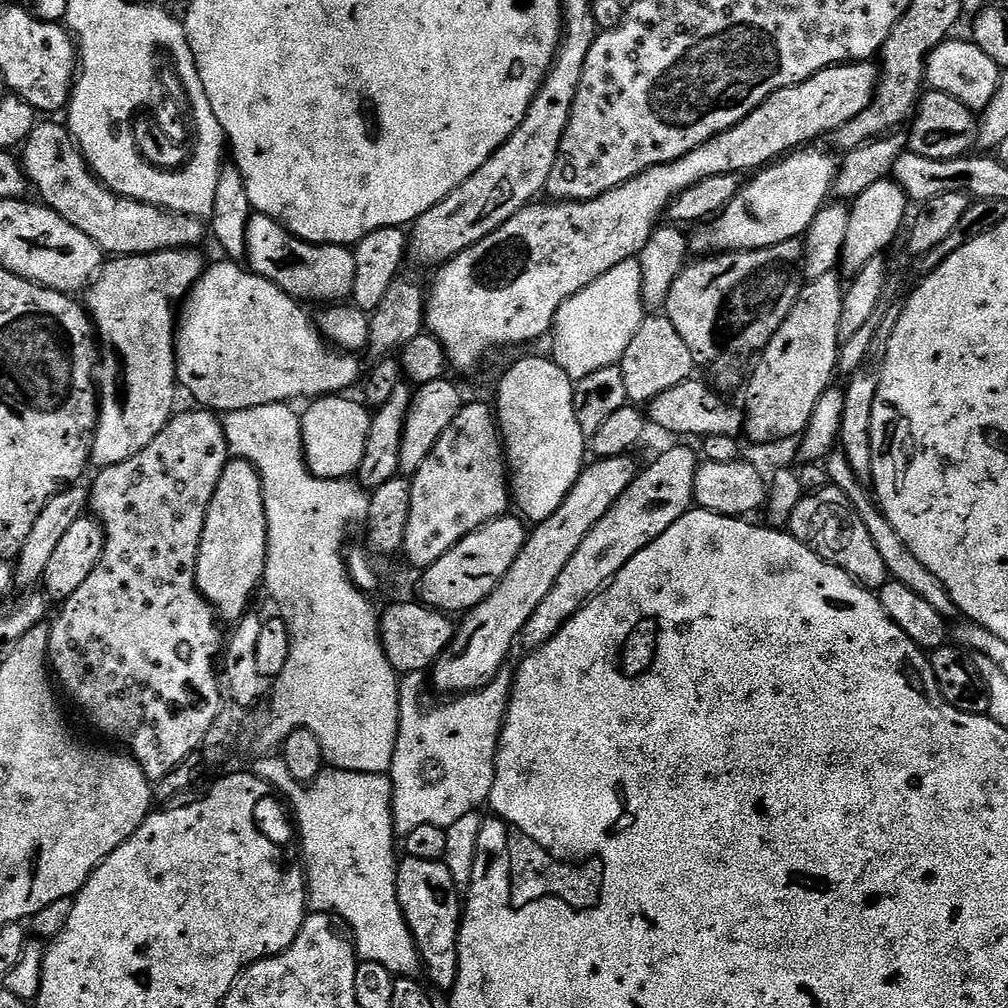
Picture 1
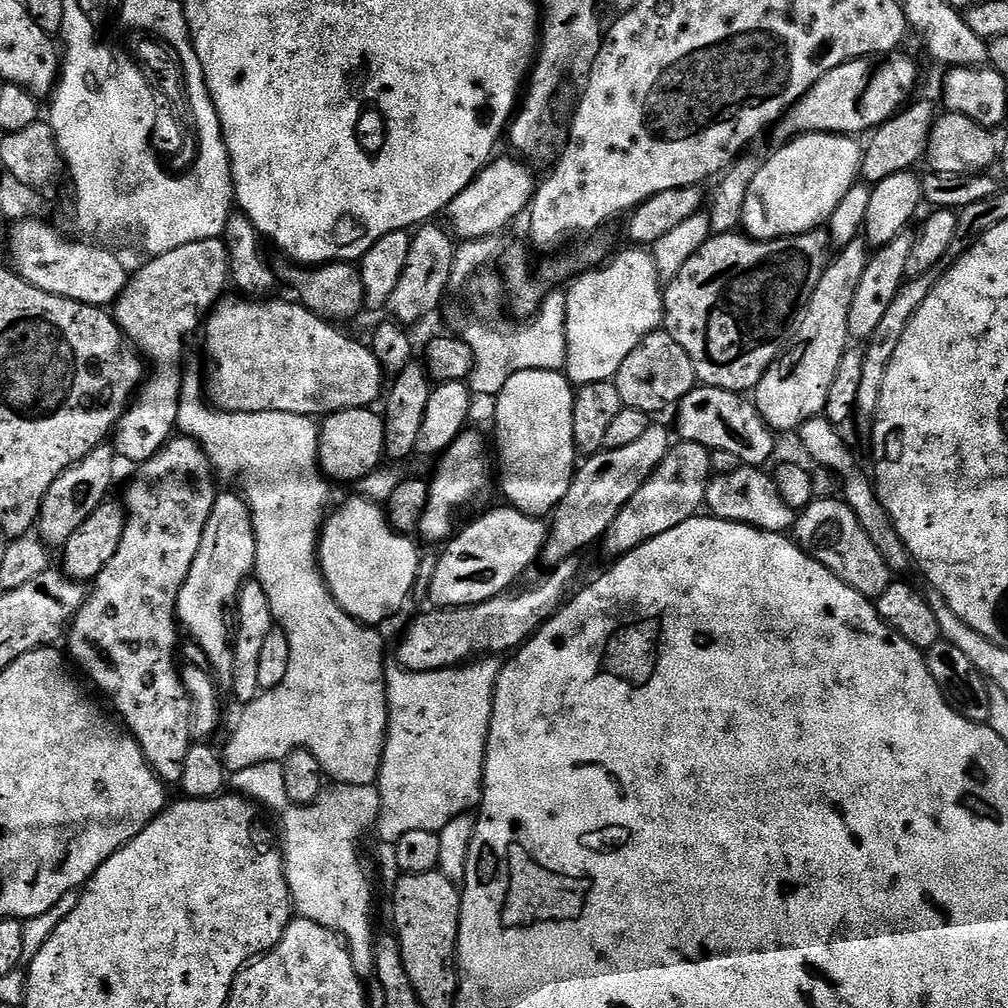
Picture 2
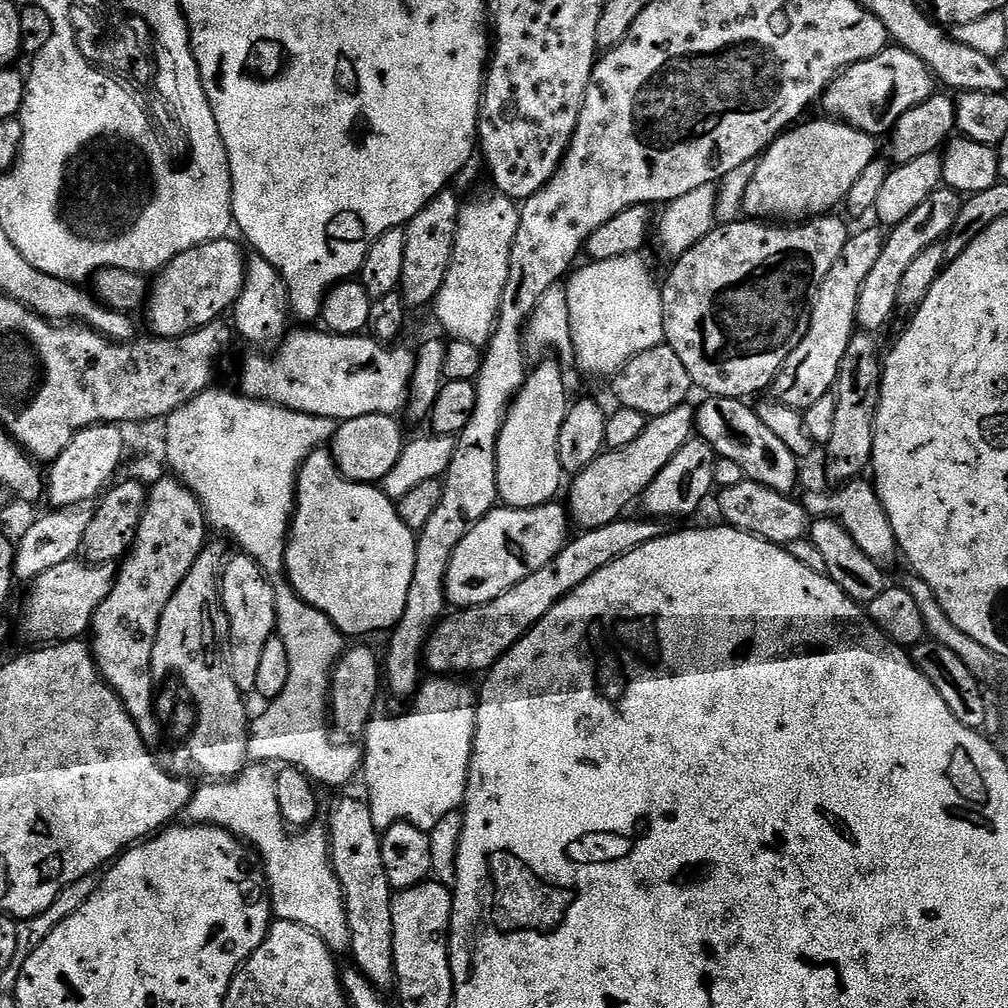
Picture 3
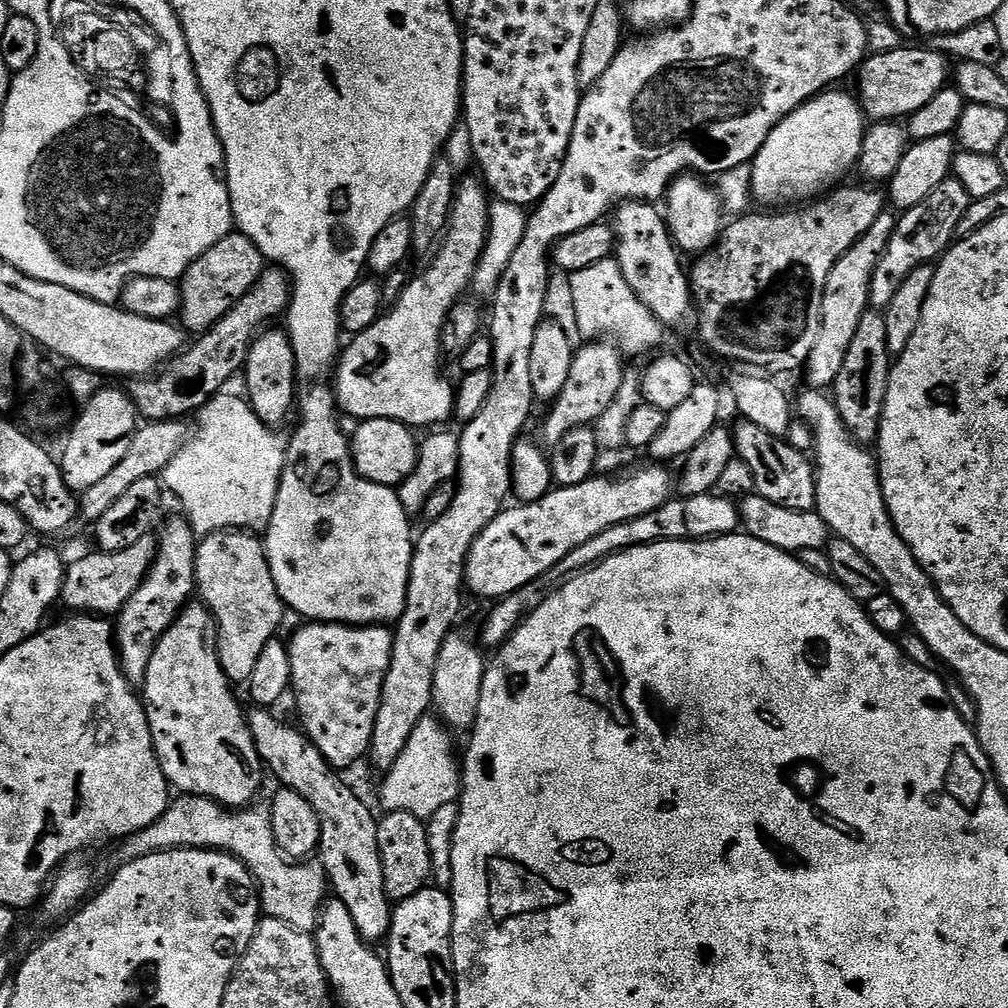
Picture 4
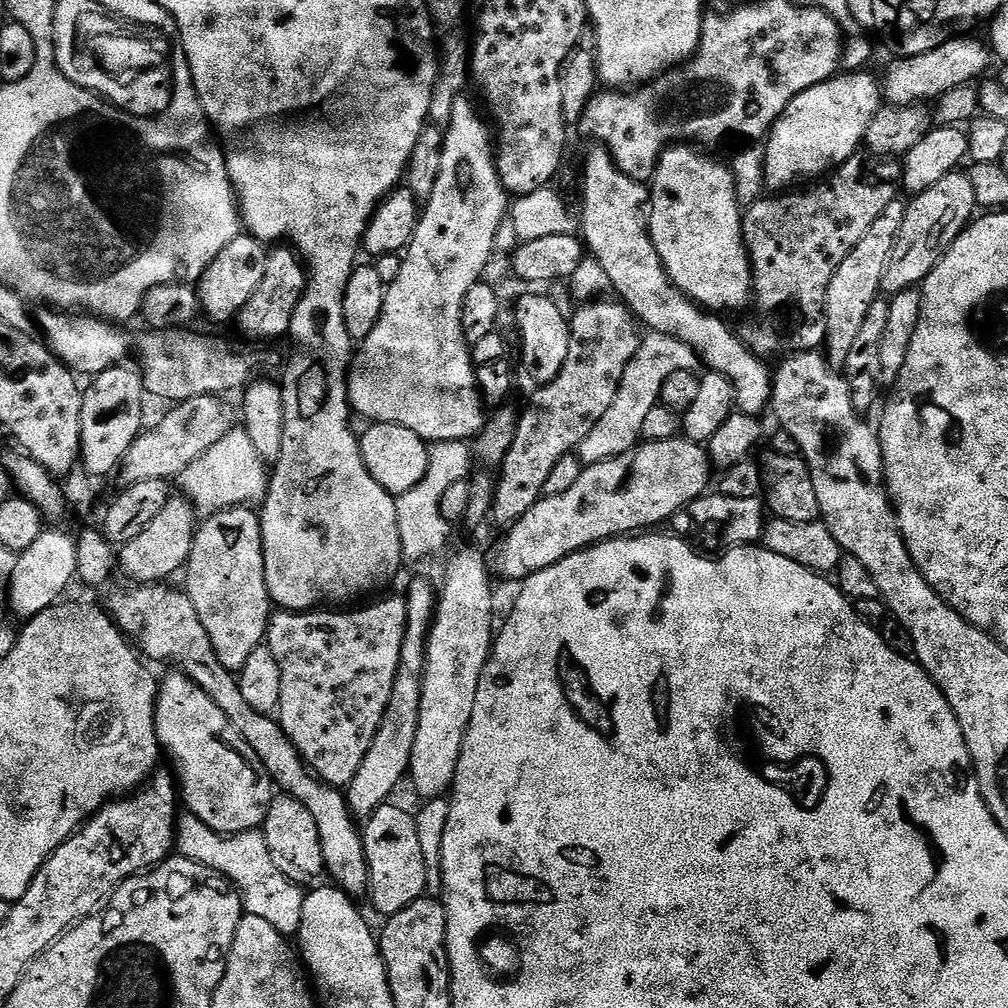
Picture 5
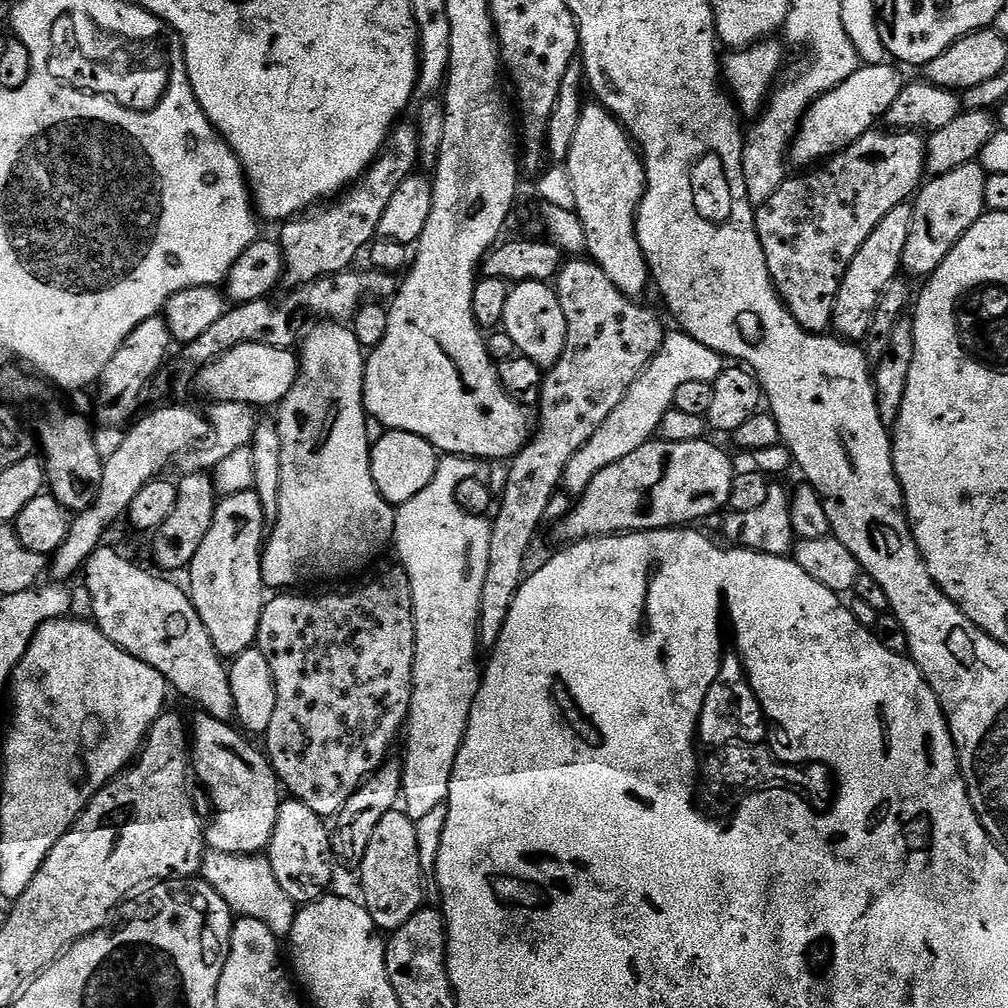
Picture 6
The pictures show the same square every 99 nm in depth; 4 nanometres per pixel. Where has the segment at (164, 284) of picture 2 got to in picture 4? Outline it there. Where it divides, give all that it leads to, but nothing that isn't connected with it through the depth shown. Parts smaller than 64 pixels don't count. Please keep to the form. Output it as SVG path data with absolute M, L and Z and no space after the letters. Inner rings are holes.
M239 230L229 232L226 238L222 238L222 242L192 261L179 281L179 323L189 333L207 332L255 286L256 279L264 273L265 267L264 255L258 250L258 246L254 246L254 242L250 242L250 238L246 238Z

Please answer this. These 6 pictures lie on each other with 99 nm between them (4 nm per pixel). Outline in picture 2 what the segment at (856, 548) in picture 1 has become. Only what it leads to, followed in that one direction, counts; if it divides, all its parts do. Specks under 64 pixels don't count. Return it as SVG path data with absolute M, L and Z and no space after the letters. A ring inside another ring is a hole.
M813 499L812 503L806 505L795 517L795 532L795 539L809 556L813 556L819 564L826 566L833 574L839 576L842 582L846 582L863 596L880 596L882 590L886 590L886 586L894 583L894 573L888 568L882 553L862 528L854 510L844 503L843 499Z

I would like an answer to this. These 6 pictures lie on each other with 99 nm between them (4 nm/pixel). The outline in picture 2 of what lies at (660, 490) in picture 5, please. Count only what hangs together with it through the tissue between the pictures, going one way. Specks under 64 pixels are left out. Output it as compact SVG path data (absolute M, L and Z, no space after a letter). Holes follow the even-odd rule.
M511 506L496 508L485 516L477 518L473 524L459 529L452 539L443 545L444 553L436 560L436 569L431 580L427 581L428 596L437 609L461 608L471 604L481 604L495 596L505 595L513 587L512 584L535 560L541 559L544 543L548 541L549 525L539 516L528 516L525 512Z

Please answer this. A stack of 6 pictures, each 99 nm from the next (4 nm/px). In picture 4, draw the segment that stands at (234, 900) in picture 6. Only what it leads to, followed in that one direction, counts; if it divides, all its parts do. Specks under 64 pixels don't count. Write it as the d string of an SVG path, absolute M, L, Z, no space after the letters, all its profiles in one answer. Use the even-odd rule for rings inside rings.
M177 795L158 822L132 836L125 836L115 845L116 850L108 858L109 869L115 870L138 858L146 858L146 854L171 848L212 848L216 852L228 852L252 873L258 885L260 907L271 919L286 922L299 932L315 933L326 904L324 891L327 893L330 888L324 869L312 862L289 862L276 847L271 807L256 807L233 810L204 796Z

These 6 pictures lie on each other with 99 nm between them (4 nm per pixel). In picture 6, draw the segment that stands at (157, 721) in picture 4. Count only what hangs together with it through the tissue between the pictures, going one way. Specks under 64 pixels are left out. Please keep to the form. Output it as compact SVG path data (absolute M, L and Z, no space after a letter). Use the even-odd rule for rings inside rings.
M200 714L200 717L190 724L190 768L195 779L197 776L208 787L208 796L212 799L213 810L216 811L212 821L209 824L207 821L204 828L205 845L213 852L255 856L267 849L274 834L274 822L278 822L282 799L282 785L276 779L276 772L268 763L267 755L259 747L256 749L254 745L247 744L243 738L245 739L232 724L215 720L207 714Z

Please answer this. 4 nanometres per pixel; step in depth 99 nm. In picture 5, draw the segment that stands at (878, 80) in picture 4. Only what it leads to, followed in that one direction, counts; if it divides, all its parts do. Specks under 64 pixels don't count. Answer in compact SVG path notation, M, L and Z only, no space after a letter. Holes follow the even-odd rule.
M959 36L950 38L945 44L939 44L937 48L926 54L896 58L896 61L889 66L884 80L882 76L883 99L889 105L905 108L911 104L935 102L942 94L958 86L979 81L985 75L983 72L987 70L988 63L994 60L993 53L985 41L983 44L982 41L971 40L968 36Z

